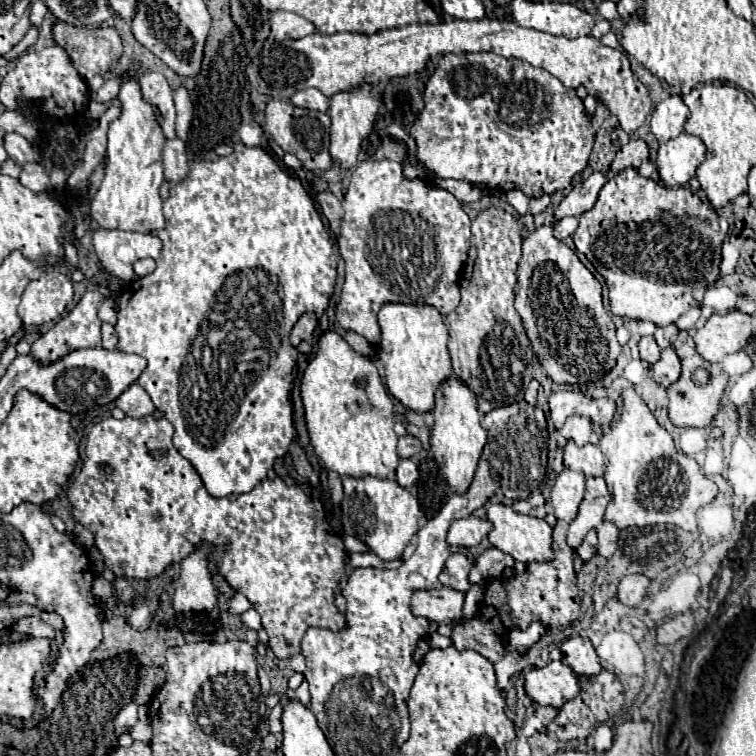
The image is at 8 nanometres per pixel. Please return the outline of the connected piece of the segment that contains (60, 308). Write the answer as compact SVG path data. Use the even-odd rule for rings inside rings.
M46 269L40 279L28 283L18 305L18 315L24 325L44 325L60 319L70 303L72 281L58 269Z

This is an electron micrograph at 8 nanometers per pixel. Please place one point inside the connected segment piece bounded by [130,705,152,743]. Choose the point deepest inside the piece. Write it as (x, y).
(142, 731)

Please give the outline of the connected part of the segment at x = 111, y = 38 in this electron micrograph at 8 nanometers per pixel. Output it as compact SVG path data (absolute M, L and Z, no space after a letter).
M56 19L52 23L52 37L54 37L56 45L60 45L62 49L66 49L66 53L68 53L74 69L86 81L90 81L94 75L112 73L116 69L120 57L122 57L122 41L120 41L120 35L116 33L116 29L112 29L112 27L88 29L88 27L70 25L70 23L64 23L64 21Z

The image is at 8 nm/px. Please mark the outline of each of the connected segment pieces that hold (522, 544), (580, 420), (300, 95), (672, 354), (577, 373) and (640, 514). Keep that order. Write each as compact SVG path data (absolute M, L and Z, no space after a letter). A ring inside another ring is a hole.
M492 505L486 511L486 519L494 523L494 529L488 533L490 545L514 557L514 561L530 563L530 561L552 561L552 527L544 519L536 519L530 515L522 515L512 511L508 505Z
M568 417L564 427L560 429L562 437L572 439L576 445L586 445L592 435L592 423L586 417Z
M304 89L298 91L292 97L292 103L296 107L304 107L304 109L316 109L316 111L328 111L330 107L330 99L326 95L322 95L318 89Z
M674 347L664 349L660 361L652 365L652 377L654 377L654 381L658 381L664 387L672 385L680 377L680 371L682 371L682 365L680 365L680 357L678 357Z
M542 225L532 231L522 243L522 257L516 269L516 301L514 307L522 317L522 325L530 339L534 353L540 359L540 365L546 369L548 377L554 383L562 385L584 385L600 381L614 365L622 351L616 341L616 327L608 311L602 303L602 285L600 281L586 269L586 265L576 257L576 253L552 235L550 225Z
M632 387L622 391L622 407L620 413L616 417L616 421L604 431L598 447L602 449L602 453L608 459L608 467L604 473L604 479L608 483L608 489L612 489L612 501L606 509L606 519L610 519L618 529L626 529L626 527L652 527L656 525L656 521L672 521L674 525L682 527L684 531L694 533L696 531L696 511L714 501L714 497L718 495L718 487L714 481L710 481L698 467L698 463L676 451L674 443L672 443L672 435L654 419L652 411L646 407L646 403L636 395L636 391Z

